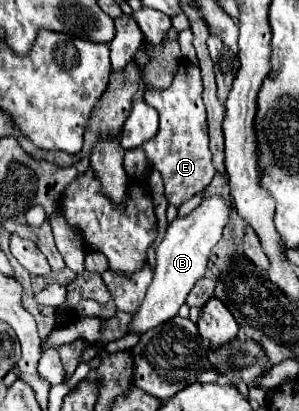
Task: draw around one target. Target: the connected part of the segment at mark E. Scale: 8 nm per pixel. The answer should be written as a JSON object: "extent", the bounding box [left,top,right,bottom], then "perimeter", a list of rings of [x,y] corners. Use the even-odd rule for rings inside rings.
{"extent":[141,61,215,207],"perimeter":[[[183,61],[177,69],[177,75],[171,83],[171,87],[167,89],[153,89],[153,87],[147,87],[145,85],[145,79],[141,79],[141,85],[143,85],[143,99],[147,105],[155,107],[157,113],[159,113],[159,131],[153,139],[149,139],[143,147],[145,151],[145,157],[149,161],[149,167],[157,169],[163,177],[163,183],[165,183],[165,197],[171,205],[175,207],[181,207],[185,201],[189,201],[191,197],[195,197],[197,193],[205,191],[205,187],[211,183],[213,175],[215,175],[215,169],[211,165],[211,151],[209,151],[209,137],[207,137],[207,113],[205,113],[205,105],[203,105],[203,99],[201,99],[201,93],[203,93],[203,81],[201,81],[201,71],[197,65],[189,63],[189,61]]]}

